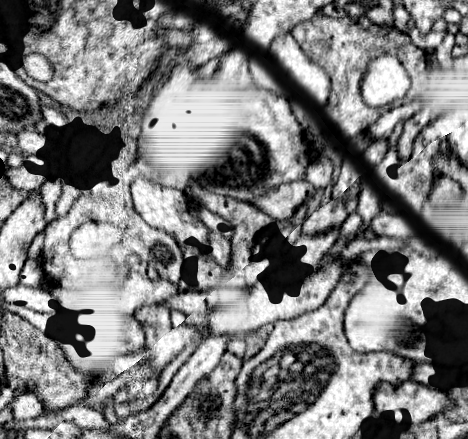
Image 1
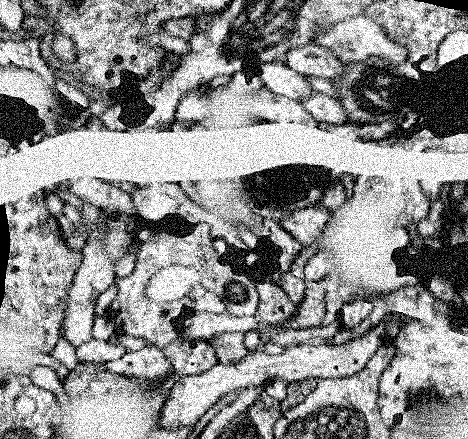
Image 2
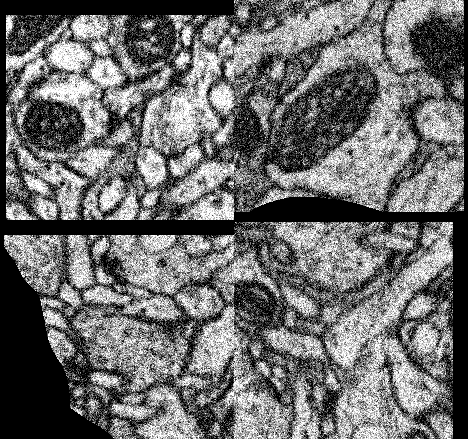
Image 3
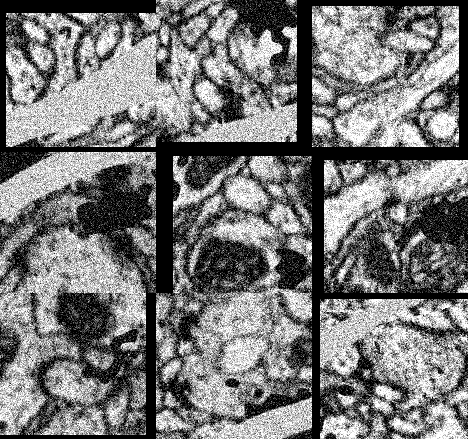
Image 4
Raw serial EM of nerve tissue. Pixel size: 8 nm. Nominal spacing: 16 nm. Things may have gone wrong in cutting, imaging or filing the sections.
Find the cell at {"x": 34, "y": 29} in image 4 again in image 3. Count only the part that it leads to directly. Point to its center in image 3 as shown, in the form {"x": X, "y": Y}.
{"x": 38, "y": 187}

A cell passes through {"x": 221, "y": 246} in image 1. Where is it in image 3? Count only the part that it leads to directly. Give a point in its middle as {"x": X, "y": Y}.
{"x": 45, "y": 210}

